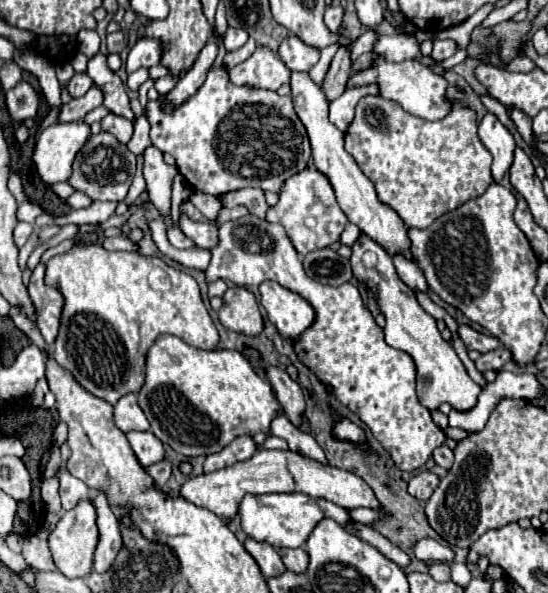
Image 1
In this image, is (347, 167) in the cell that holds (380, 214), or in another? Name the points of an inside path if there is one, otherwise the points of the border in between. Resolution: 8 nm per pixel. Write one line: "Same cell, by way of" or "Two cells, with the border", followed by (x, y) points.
Same cell, by way of (358, 179)

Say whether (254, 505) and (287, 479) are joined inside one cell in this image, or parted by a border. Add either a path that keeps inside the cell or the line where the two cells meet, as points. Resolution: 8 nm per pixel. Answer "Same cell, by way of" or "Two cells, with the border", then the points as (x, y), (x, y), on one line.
Two cells, with the border (238, 514), (239, 504), (245, 494), (270, 493), (306, 494), (313, 498), (328, 500), (349, 511)

